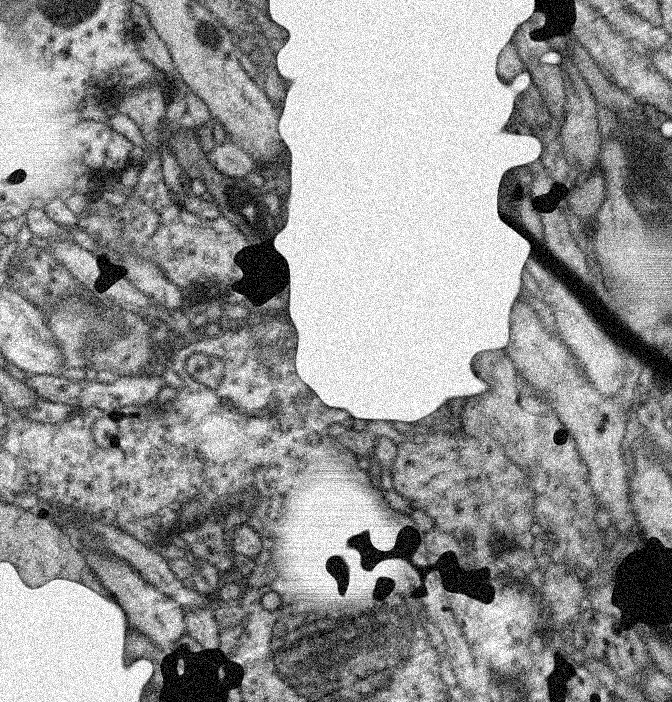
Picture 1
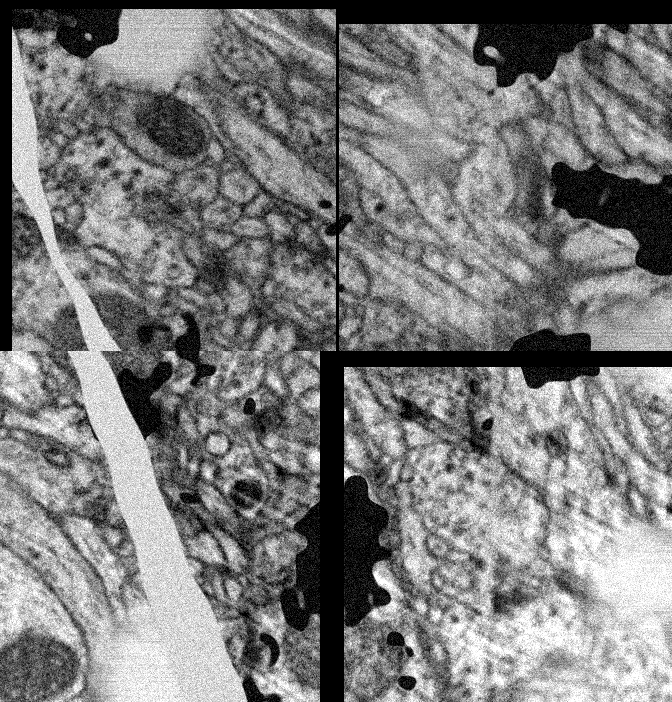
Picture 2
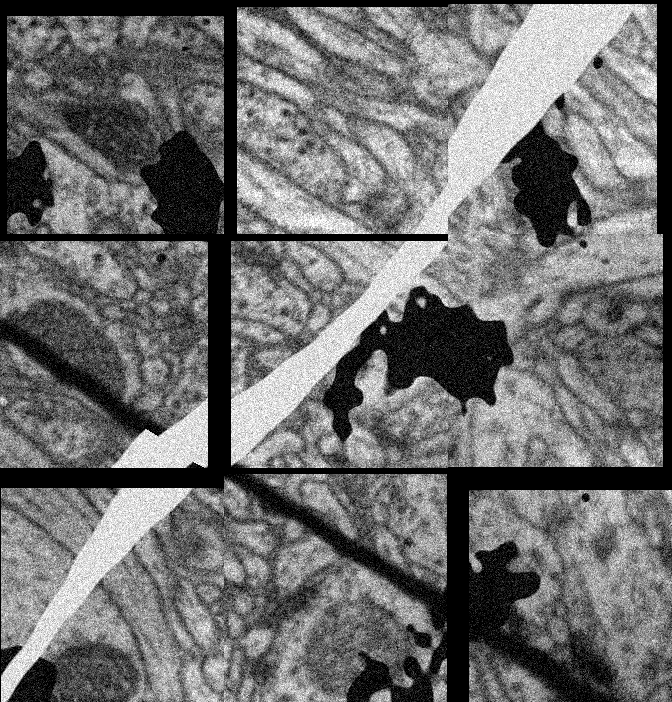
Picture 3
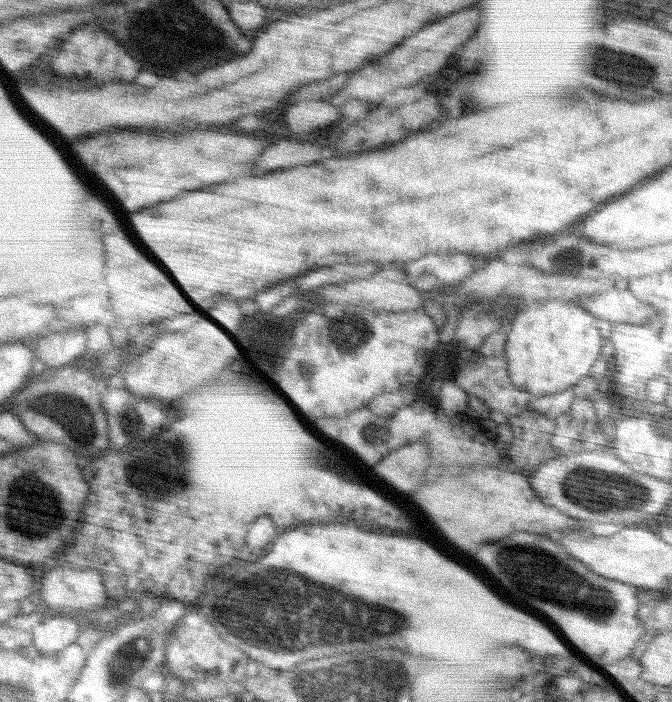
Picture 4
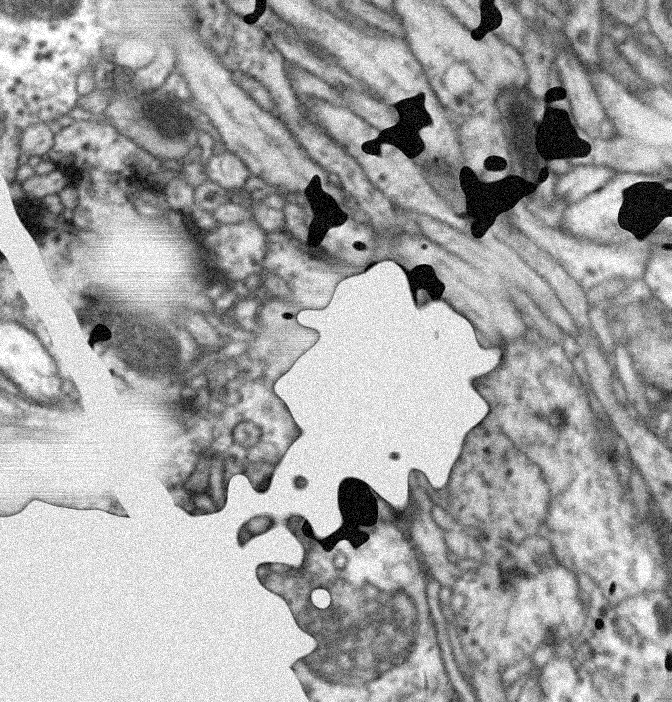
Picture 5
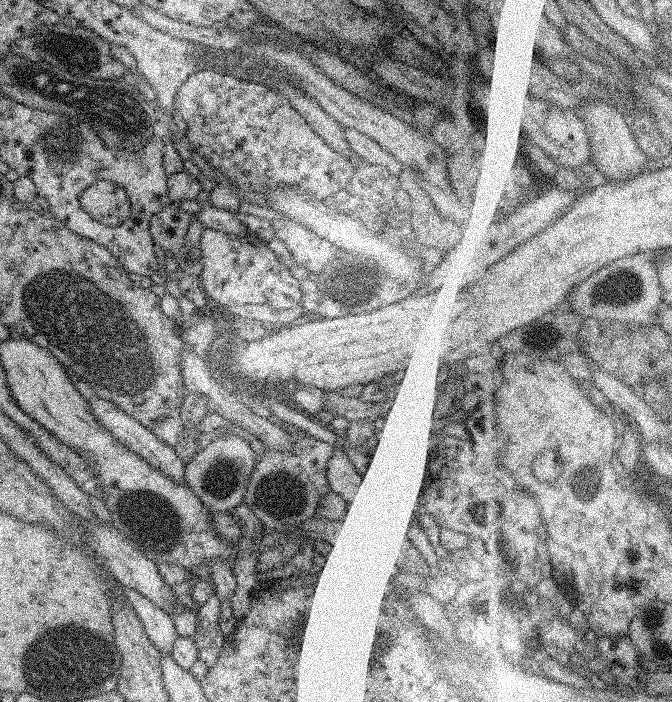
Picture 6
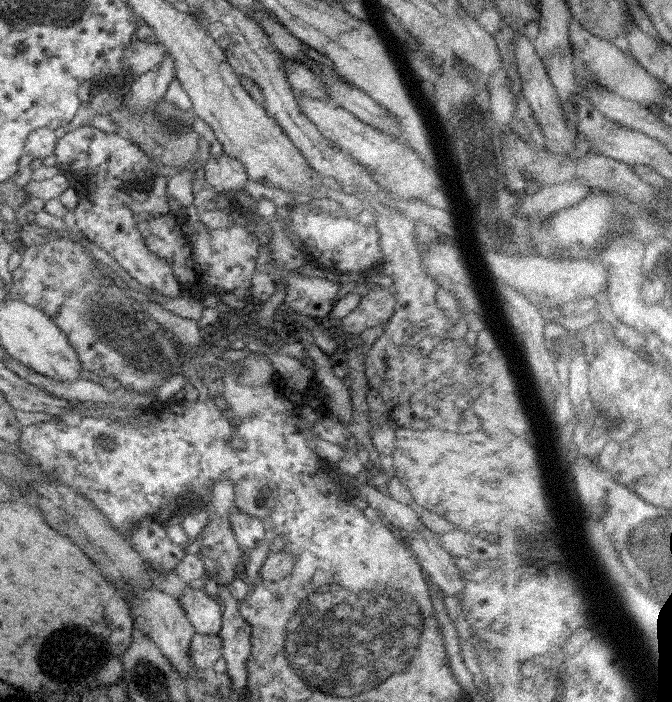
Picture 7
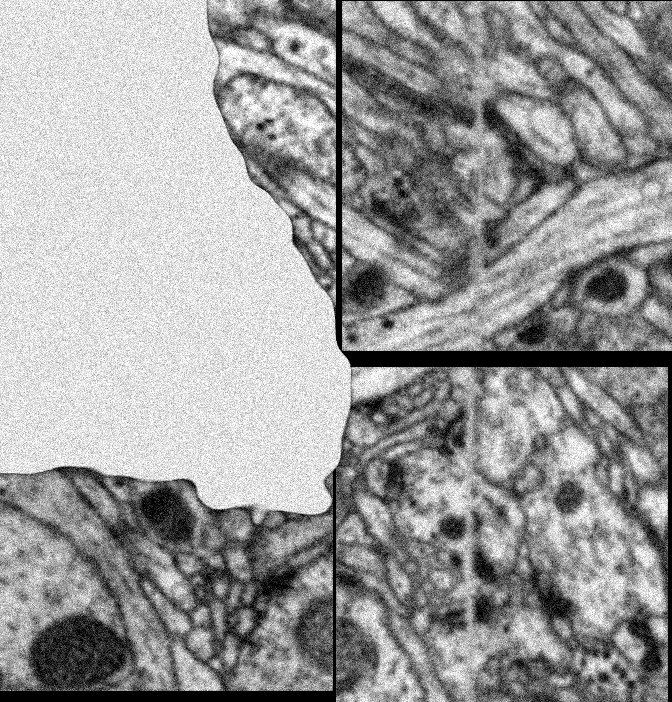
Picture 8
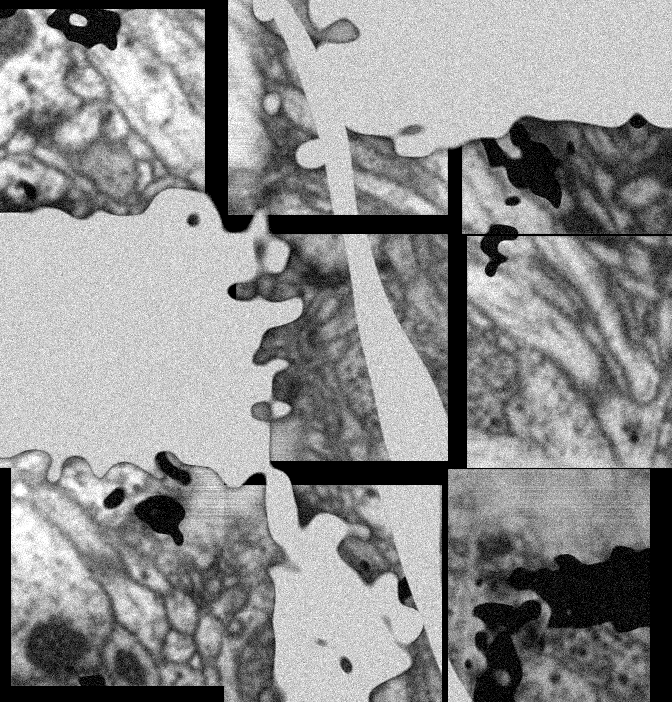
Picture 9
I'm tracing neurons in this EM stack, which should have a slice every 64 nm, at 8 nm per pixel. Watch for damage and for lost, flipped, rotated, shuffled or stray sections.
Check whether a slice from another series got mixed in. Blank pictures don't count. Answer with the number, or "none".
4

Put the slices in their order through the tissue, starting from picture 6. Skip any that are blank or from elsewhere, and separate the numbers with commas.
6, 8, 3, 2, 5, 7, 9, 1

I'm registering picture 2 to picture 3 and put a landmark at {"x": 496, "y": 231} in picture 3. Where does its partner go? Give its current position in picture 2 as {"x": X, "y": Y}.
{"x": 511, "y": 222}

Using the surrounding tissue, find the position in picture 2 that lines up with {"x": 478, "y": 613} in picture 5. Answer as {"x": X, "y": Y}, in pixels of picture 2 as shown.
{"x": 470, "y": 640}

